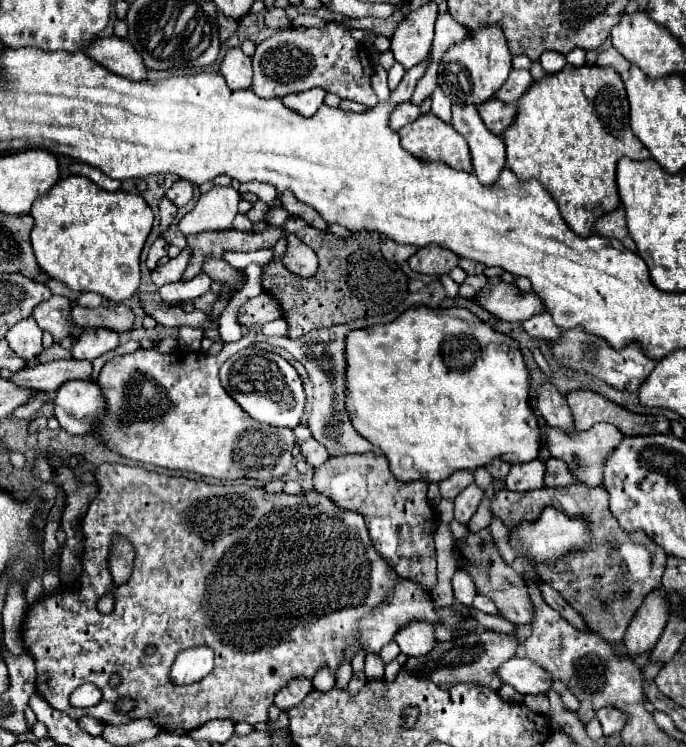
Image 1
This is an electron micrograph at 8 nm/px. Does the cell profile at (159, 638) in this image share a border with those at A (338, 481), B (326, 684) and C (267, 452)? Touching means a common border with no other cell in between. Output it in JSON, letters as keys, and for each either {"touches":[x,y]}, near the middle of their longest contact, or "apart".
{"A":{"touches":[371,540]},"B":{"touches":[323,668]},"C":{"touches":[226,482]}}

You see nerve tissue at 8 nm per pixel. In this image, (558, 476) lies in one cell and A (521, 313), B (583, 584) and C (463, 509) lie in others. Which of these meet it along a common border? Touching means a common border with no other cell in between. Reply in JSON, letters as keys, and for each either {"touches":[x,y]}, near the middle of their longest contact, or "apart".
{"A":"apart","B":{"touches":[562,487]},"C":"apart"}

